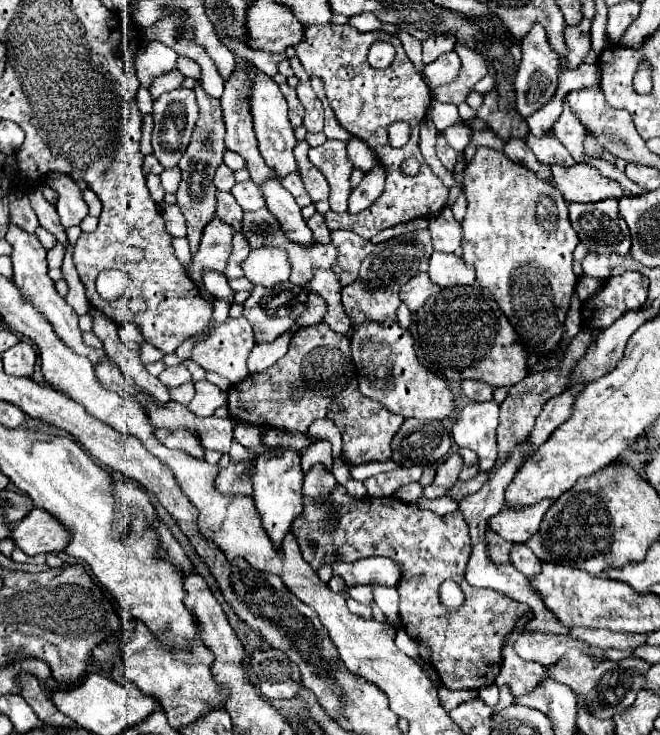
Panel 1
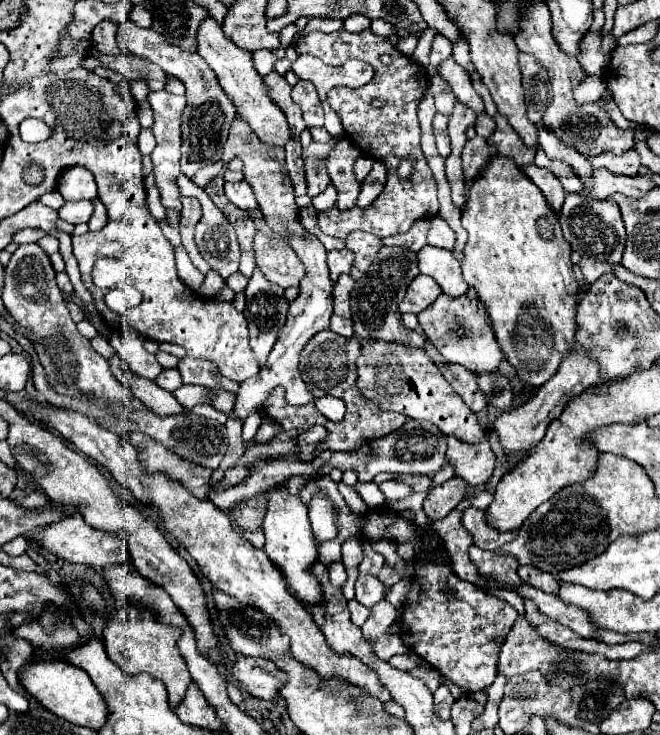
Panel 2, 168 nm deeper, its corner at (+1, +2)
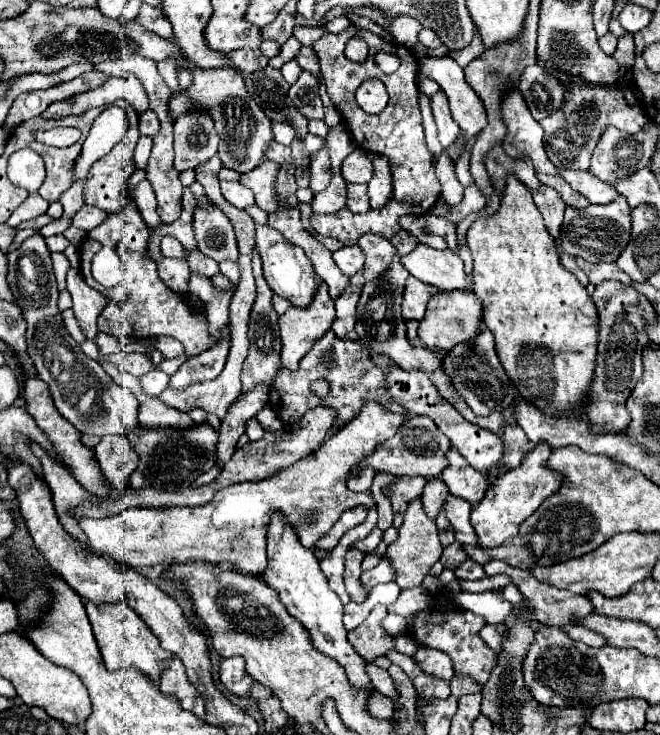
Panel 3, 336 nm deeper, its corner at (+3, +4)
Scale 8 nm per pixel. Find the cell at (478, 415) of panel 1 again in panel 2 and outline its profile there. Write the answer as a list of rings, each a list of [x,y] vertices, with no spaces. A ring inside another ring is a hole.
[[[488,433],[478,447],[470,447],[468,443],[458,443],[458,439],[448,437],[446,461],[454,469],[454,477],[464,479],[470,487],[486,485],[496,463],[496,455],[488,443]]]

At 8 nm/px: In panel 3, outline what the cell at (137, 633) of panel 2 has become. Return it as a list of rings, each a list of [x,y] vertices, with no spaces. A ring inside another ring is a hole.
[[[84,601],[88,619],[92,623],[92,631],[96,637],[96,643],[100,647],[100,653],[104,657],[104,665],[108,671],[118,671],[124,667],[136,667],[144,675],[148,675],[154,683],[160,681],[162,669],[168,669],[172,661],[172,653],[160,647],[158,637],[150,631],[150,627],[132,611],[132,607],[124,603],[114,605],[94,605],[92,601]]]

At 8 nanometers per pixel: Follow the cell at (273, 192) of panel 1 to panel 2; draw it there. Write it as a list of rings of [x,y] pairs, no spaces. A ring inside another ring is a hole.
[[[308,235],[306,239],[290,239],[290,237],[286,237],[286,239],[290,241],[290,245],[294,247],[296,255],[298,255],[298,257],[302,259],[302,263],[306,265],[306,279],[302,279],[302,283],[300,283],[300,293],[298,293],[298,297],[290,303],[290,309],[288,309],[288,315],[286,315],[286,323],[284,323],[284,327],[282,327],[282,331],[280,331],[278,343],[274,345],[272,353],[268,355],[266,367],[262,367],[260,373],[258,373],[254,379],[246,379],[246,381],[240,385],[240,389],[238,389],[238,393],[236,393],[234,409],[230,411],[230,417],[232,417],[232,419],[244,421],[248,415],[258,413],[258,411],[262,409],[264,401],[268,399],[270,391],[272,391],[274,387],[278,387],[278,385],[282,385],[282,387],[286,389],[286,401],[288,401],[290,405],[306,405],[306,403],[312,403],[312,401],[314,401],[314,395],[310,393],[310,389],[304,385],[304,381],[302,381],[302,377],[300,377],[300,371],[298,371],[298,357],[300,357],[300,351],[304,349],[304,345],[306,345],[316,333],[320,333],[320,331],[324,331],[324,329],[330,329],[330,315],[332,315],[332,307],[334,307],[334,303],[332,303],[334,281],[330,279],[330,273],[328,273],[326,249],[322,247],[322,243],[318,243],[312,235]]]

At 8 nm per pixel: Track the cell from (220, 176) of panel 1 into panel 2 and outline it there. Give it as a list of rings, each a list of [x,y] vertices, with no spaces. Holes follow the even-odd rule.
[[[212,163],[212,165],[206,165],[204,169],[200,169],[200,171],[196,171],[194,175],[192,175],[192,181],[196,183],[196,185],[200,185],[200,187],[204,187],[206,183],[210,183],[210,179],[214,177],[214,175],[218,175],[218,171],[222,169],[222,163]]]

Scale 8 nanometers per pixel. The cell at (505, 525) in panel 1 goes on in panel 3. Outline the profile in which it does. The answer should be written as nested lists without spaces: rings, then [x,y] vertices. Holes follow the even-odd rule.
[[[450,495],[444,503],[444,509],[446,509],[448,521],[452,523],[456,541],[468,543],[468,545],[478,545],[478,537],[476,537],[472,523],[470,523],[472,505],[468,505],[468,501],[464,501],[464,499],[456,499]]]

